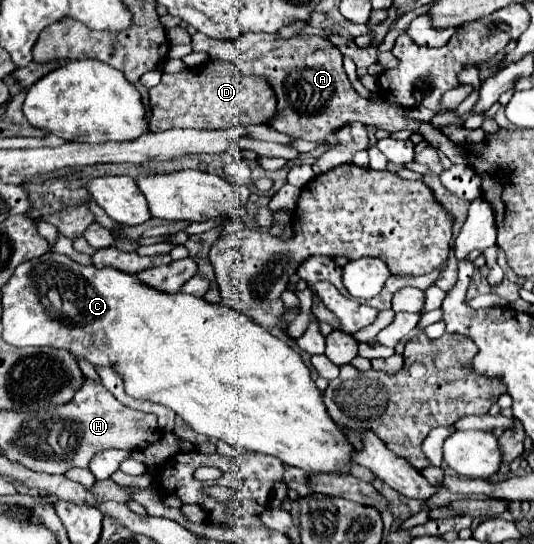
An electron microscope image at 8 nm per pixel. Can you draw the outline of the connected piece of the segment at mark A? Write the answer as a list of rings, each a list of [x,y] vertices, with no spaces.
[[[196,33],[192,35],[192,49],[206,51],[210,53],[210,57],[226,59],[234,63],[244,75],[266,77],[278,97],[278,115],[270,121],[270,127],[294,139],[324,141],[324,137],[328,133],[334,133],[340,125],[360,121],[364,125],[374,125],[378,129],[388,129],[392,133],[400,129],[418,129],[422,137],[426,137],[426,141],[432,147],[442,149],[442,153],[452,163],[456,165],[468,163],[466,149],[454,145],[438,129],[432,129],[430,123],[406,123],[404,109],[396,107],[396,103],[382,99],[380,101],[362,99],[348,81],[348,75],[342,67],[340,51],[322,35],[294,35],[290,39],[282,39],[270,33],[254,33],[254,35],[242,35],[242,39],[234,43],[222,43],[210,39],[208,35]]]

